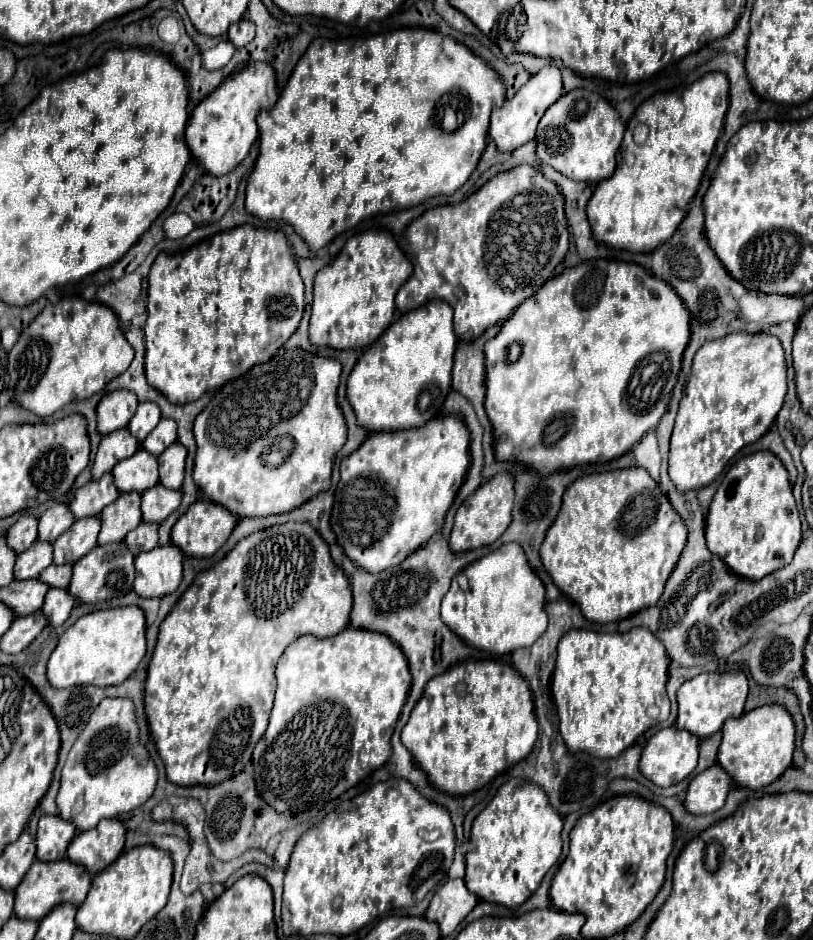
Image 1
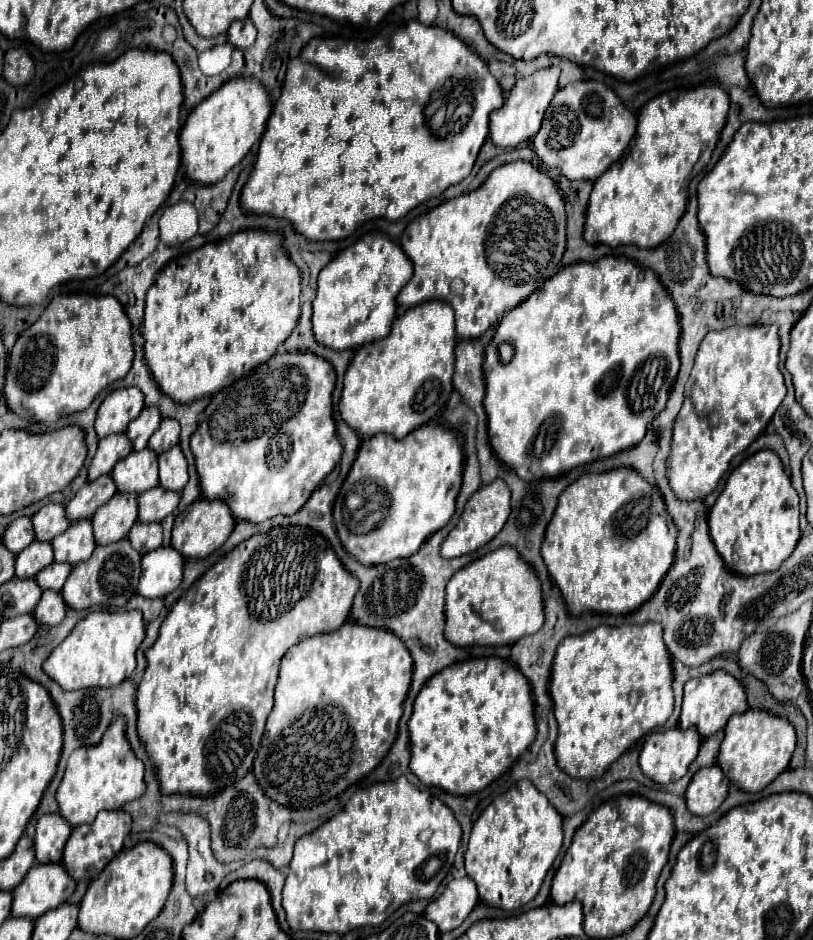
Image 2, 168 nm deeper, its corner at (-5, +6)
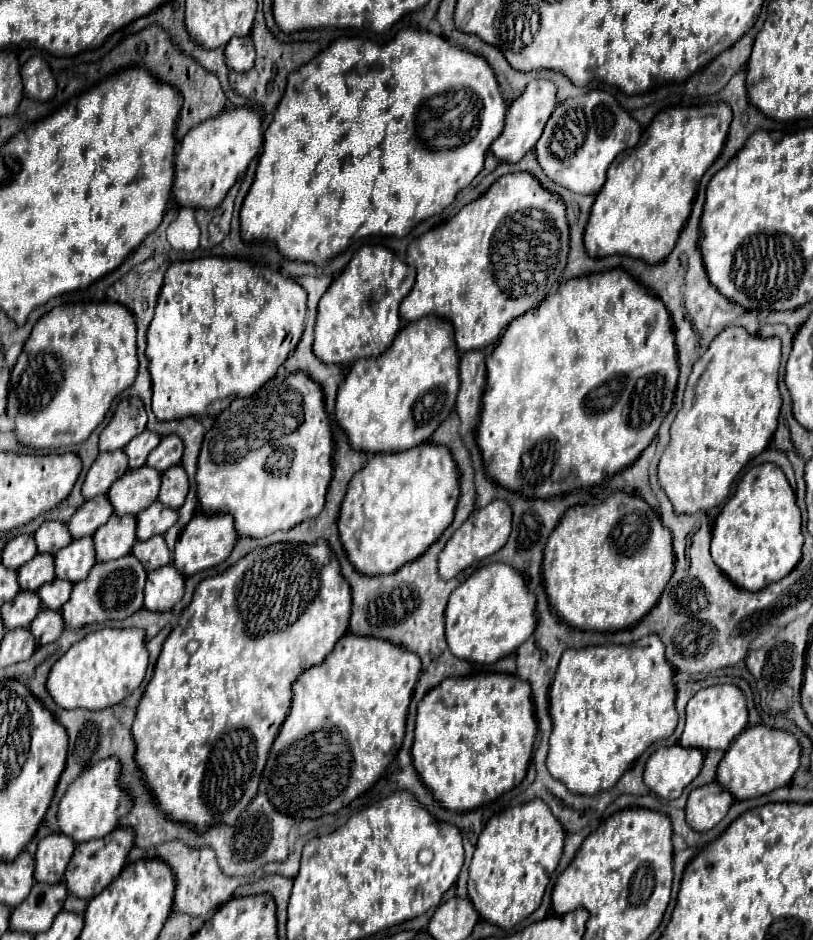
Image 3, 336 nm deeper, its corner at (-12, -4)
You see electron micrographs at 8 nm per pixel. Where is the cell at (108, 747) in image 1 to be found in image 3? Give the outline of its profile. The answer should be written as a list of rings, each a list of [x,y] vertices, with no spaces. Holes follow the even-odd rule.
[[[114,757],[98,761],[92,769],[82,773],[62,797],[58,805],[58,825],[60,833],[72,837],[74,843],[86,843],[92,839],[100,839],[116,829],[122,815],[126,815],[132,807],[128,795],[118,787],[118,771],[120,763]]]

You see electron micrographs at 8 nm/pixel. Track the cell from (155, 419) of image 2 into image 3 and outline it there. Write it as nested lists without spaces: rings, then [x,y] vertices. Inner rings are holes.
[[[144,431],[138,437],[134,437],[126,447],[124,453],[128,455],[128,467],[130,469],[138,469],[142,465],[146,465],[146,459],[150,455],[150,451],[160,443],[160,435],[152,433],[152,431]]]

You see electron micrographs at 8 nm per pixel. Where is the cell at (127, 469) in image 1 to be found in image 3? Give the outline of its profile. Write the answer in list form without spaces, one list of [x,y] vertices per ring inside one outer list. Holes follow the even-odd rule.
[[[144,465],[124,473],[108,491],[108,499],[116,515],[138,515],[156,501],[158,491],[160,471]]]

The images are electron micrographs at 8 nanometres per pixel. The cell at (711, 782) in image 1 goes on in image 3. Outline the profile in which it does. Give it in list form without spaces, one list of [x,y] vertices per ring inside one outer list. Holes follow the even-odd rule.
[[[716,781],[690,793],[686,805],[686,823],[696,831],[710,831],[728,813],[734,797]]]

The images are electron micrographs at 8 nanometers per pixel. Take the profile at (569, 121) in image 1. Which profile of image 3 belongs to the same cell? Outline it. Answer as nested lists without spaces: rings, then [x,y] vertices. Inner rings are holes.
[[[588,91],[586,95],[568,97],[548,119],[542,137],[536,143],[536,157],[546,177],[572,193],[596,195],[604,181],[610,163],[640,141],[640,125],[626,113],[618,101],[606,91]]]

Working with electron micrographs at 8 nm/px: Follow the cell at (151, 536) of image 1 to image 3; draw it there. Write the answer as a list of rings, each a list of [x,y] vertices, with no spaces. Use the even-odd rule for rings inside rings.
[[[156,535],[148,541],[136,541],[132,553],[144,565],[146,571],[160,569],[160,567],[170,563],[170,551],[168,551],[166,541],[164,541],[162,535]]]

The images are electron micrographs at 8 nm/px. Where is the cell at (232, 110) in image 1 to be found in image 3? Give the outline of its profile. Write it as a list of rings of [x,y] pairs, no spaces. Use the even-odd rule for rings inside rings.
[[[236,107],[222,111],[218,117],[208,119],[180,141],[174,161],[174,185],[172,197],[180,207],[192,209],[216,209],[226,197],[228,189],[246,171],[248,163],[258,155],[262,147],[262,121],[256,111],[248,107]]]

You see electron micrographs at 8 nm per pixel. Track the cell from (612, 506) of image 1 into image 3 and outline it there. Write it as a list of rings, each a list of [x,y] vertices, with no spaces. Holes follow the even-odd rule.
[[[616,491],[602,505],[570,507],[544,547],[542,577],[548,603],[558,617],[580,631],[622,631],[634,627],[658,601],[674,569],[672,535],[664,529],[658,511],[636,495]]]

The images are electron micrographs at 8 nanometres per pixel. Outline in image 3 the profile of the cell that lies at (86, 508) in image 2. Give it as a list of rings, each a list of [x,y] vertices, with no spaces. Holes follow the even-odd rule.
[[[98,495],[94,499],[84,501],[84,505],[72,515],[68,523],[68,531],[74,539],[94,535],[94,531],[104,525],[112,515],[112,505],[106,495]]]

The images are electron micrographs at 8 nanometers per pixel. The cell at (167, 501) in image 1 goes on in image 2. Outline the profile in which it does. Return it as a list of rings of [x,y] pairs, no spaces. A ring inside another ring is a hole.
[[[153,487],[139,495],[139,521],[153,523],[163,521],[179,505],[181,495],[177,491],[167,491],[163,487]]]

